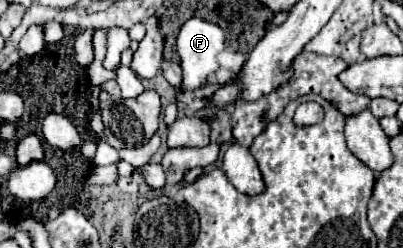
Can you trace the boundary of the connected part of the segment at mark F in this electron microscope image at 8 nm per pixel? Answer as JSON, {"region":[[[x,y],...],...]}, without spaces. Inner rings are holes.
{"region":[[[188,19],[178,37],[176,47],[180,55],[180,65],[184,73],[184,85],[198,89],[210,73],[214,73],[220,63],[218,55],[224,49],[224,31],[204,19]]]}

